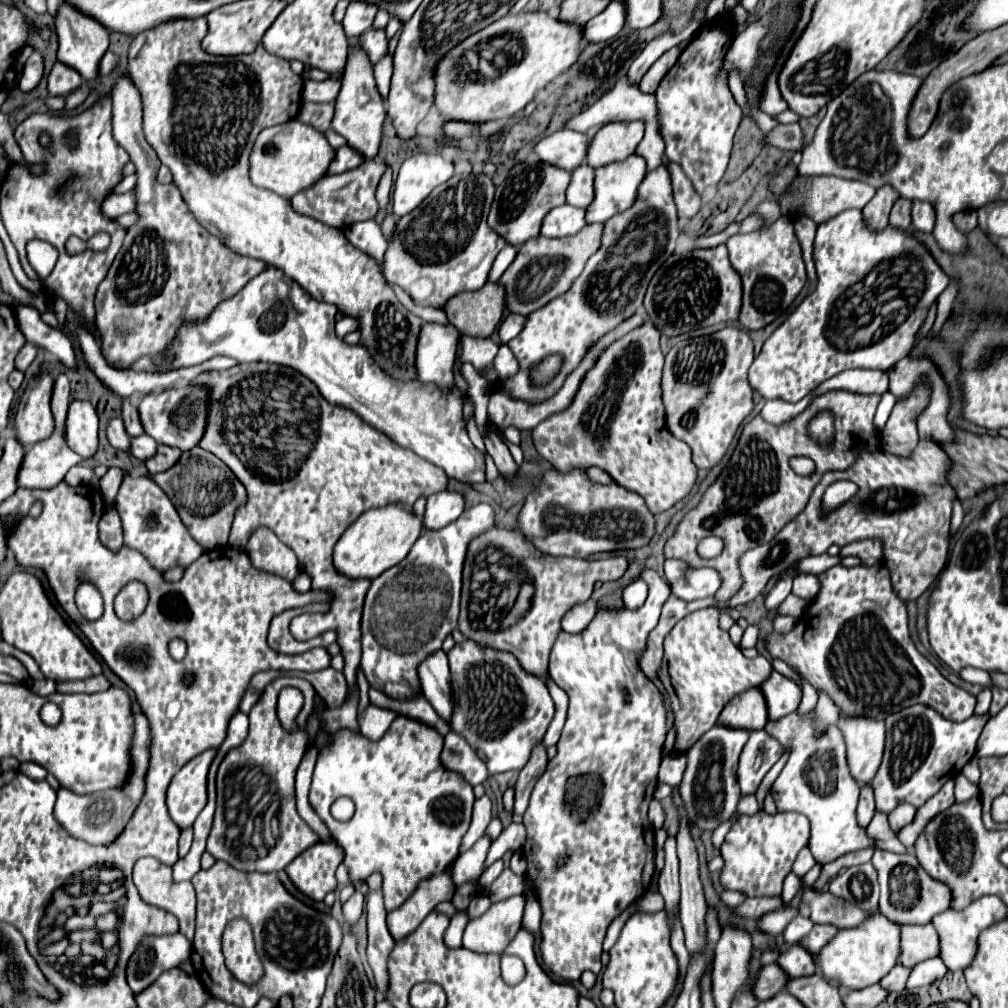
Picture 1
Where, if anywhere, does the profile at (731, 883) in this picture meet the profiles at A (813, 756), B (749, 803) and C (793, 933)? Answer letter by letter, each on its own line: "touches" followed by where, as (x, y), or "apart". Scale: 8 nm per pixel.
A: touches (805, 816)
B: touches (748, 814)
C: apart

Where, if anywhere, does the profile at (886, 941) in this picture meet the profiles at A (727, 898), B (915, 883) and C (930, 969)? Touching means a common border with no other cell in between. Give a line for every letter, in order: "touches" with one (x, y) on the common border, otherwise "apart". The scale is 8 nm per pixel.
A: apart
B: touches (888, 918)
C: apart

